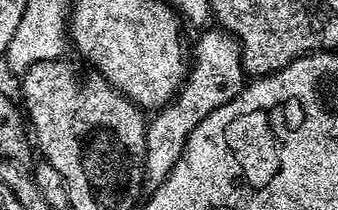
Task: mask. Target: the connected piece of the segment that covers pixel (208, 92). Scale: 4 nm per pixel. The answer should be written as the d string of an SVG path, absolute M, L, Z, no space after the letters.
M212 26L209 32L200 36L196 44L196 56L191 57L190 71L180 91L172 97L169 104L155 113L156 116L147 121L146 158L144 159L144 178L149 189L155 190L167 178L170 170L182 158L182 150L194 134L194 126L206 118L218 106L226 106L244 89L246 73L240 57L240 43L231 34Z

